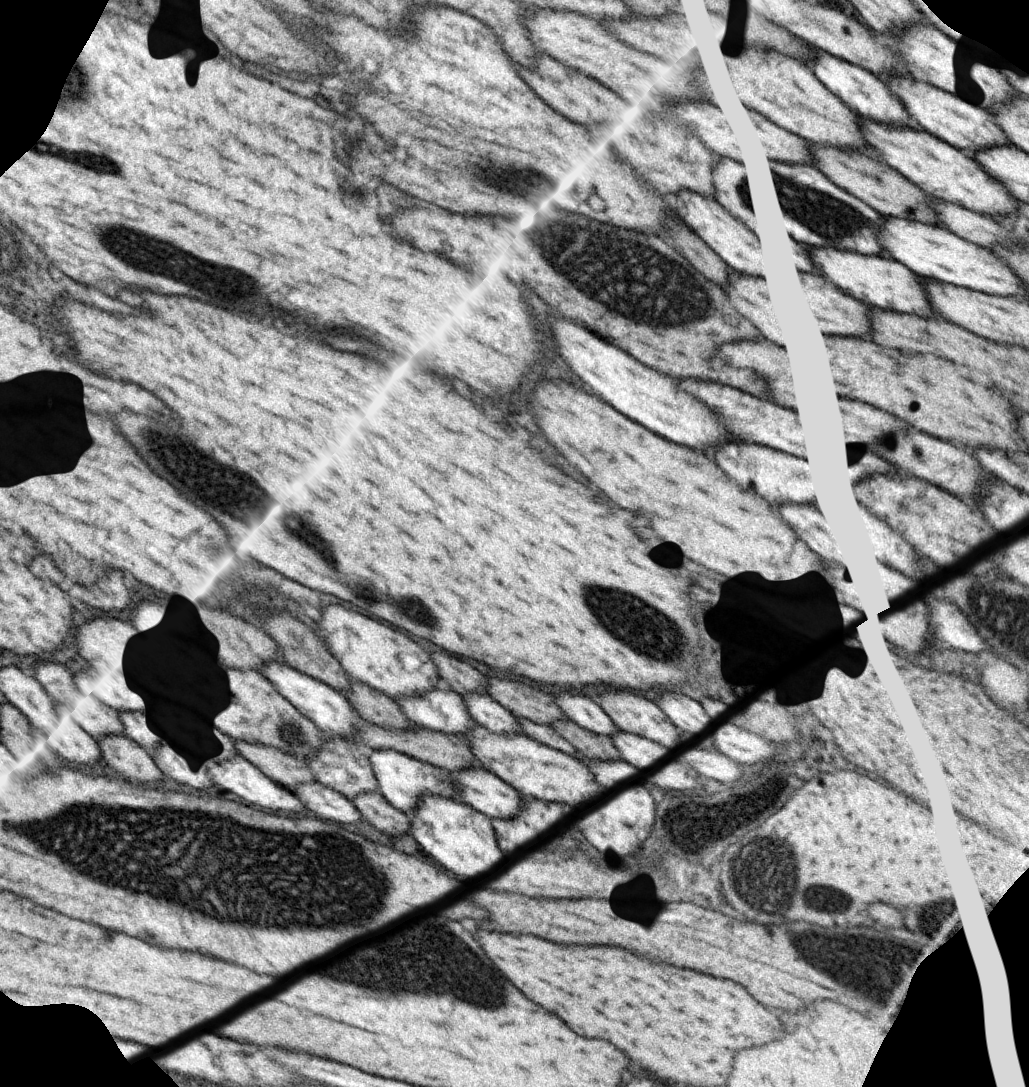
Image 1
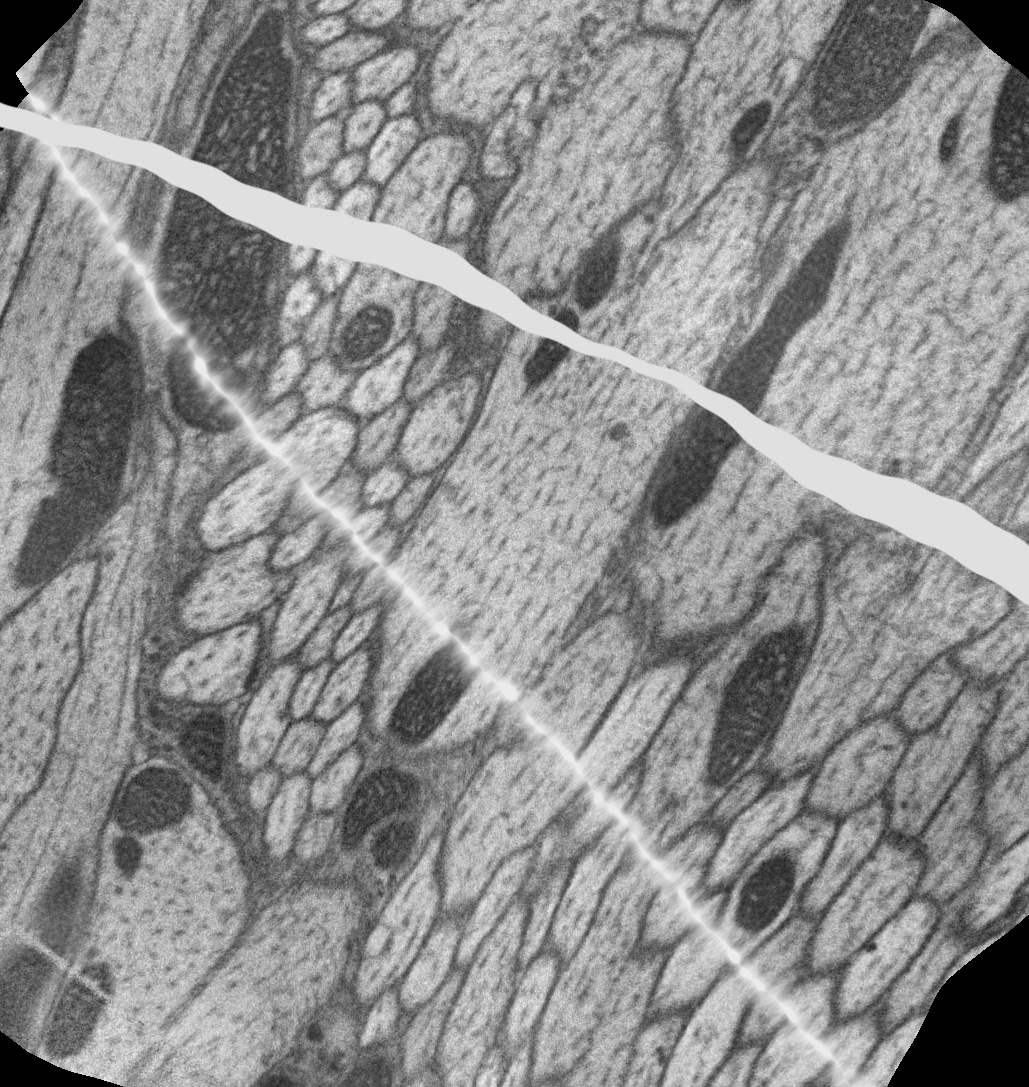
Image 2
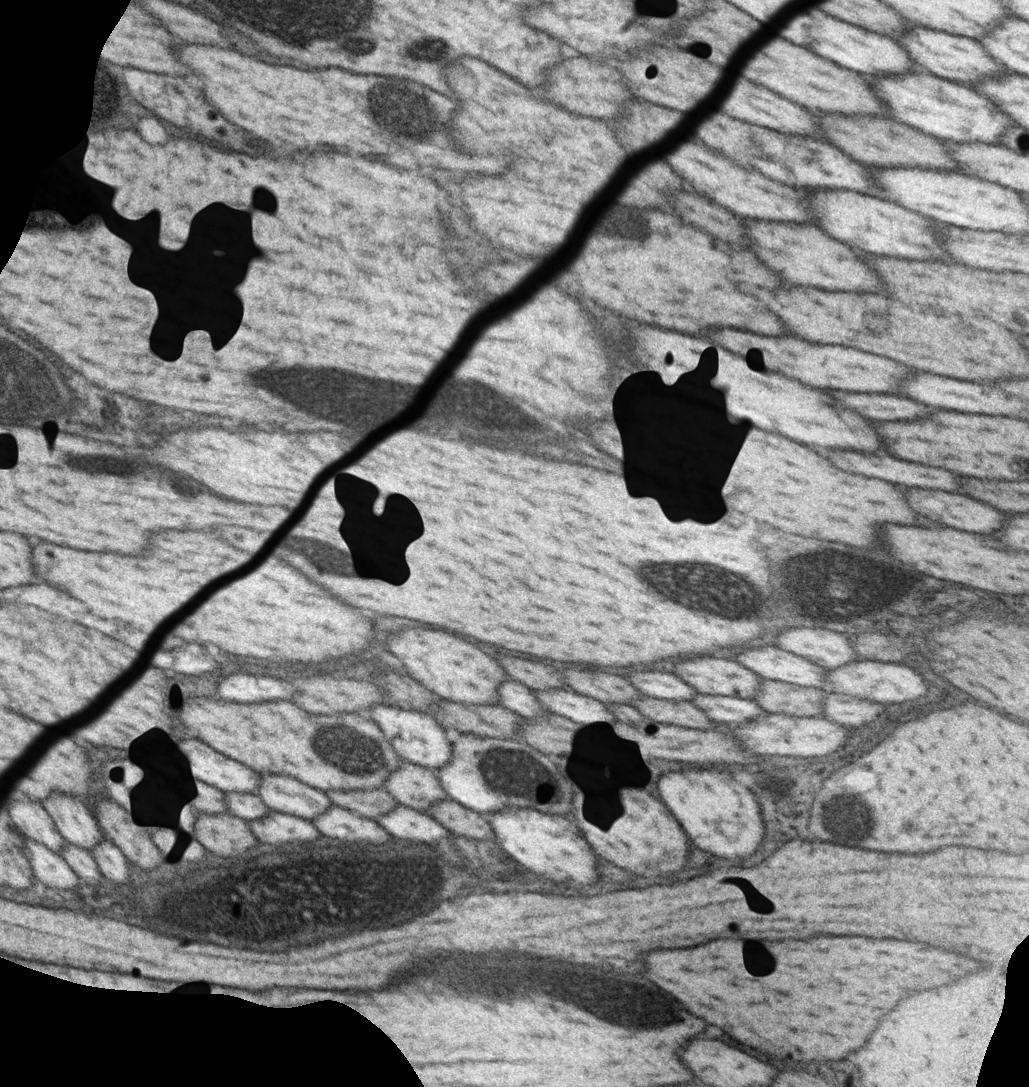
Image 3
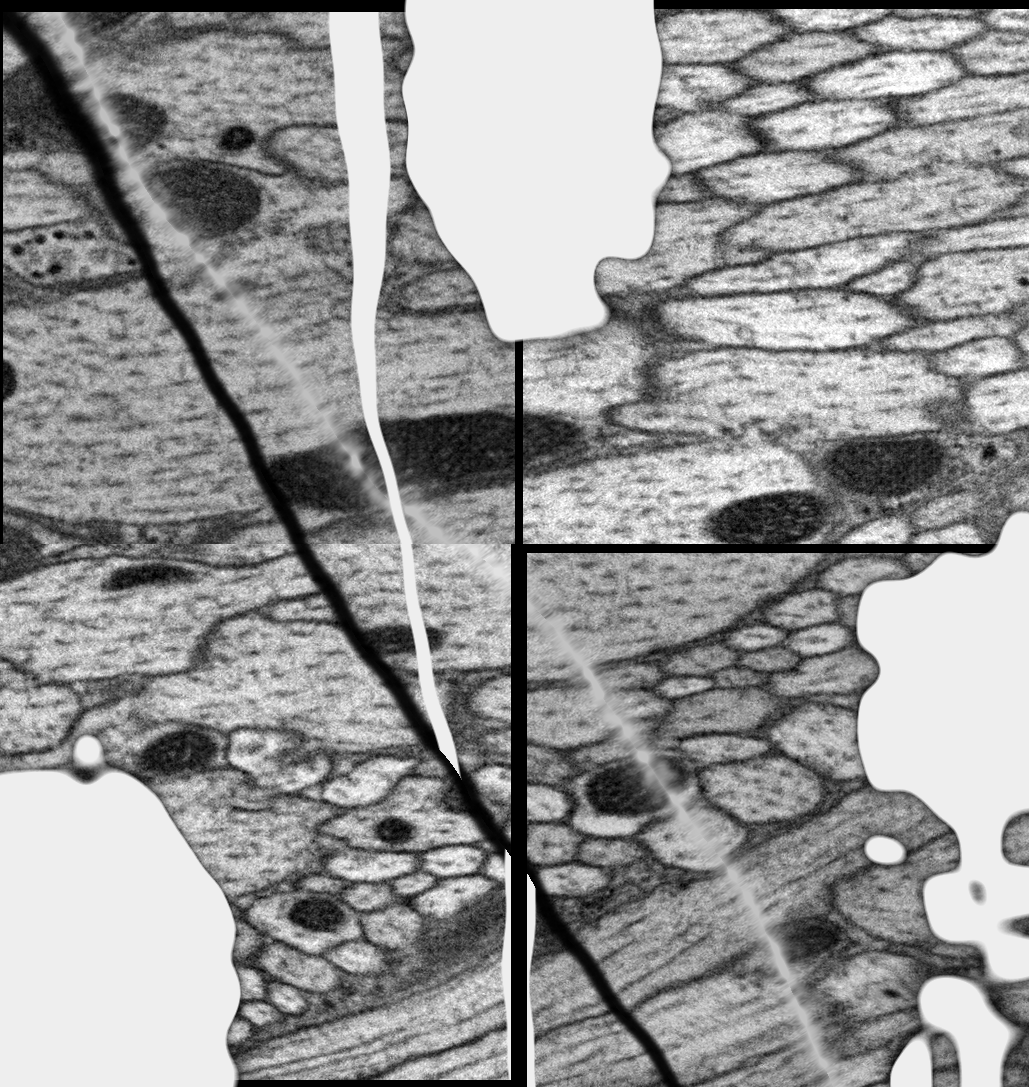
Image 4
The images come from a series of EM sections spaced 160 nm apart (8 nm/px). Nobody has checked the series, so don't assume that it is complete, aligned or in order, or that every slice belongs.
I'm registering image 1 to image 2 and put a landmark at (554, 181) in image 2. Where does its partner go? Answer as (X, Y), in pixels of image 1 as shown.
(150, 548)

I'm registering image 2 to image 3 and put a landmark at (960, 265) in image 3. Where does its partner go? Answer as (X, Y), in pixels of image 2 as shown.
(614, 1083)

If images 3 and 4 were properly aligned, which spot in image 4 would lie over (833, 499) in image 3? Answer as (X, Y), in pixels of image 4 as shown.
(820, 394)

